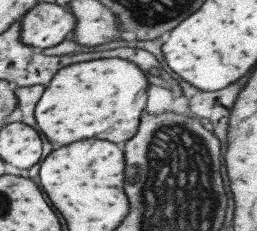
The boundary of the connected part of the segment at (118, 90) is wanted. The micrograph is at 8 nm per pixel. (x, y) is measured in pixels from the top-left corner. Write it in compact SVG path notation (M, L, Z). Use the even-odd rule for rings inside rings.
M119 57L81 61L54 75L35 105L35 118L40 131L58 145L80 139L106 139L112 143L128 141L138 131L146 107L148 76L132 61Z

